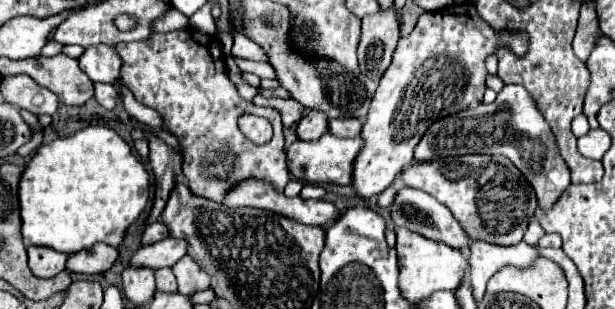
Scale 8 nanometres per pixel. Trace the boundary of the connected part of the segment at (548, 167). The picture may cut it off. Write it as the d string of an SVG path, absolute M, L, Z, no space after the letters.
M506 84L492 104L480 104L476 108L468 108L434 122L416 146L414 160L430 162L434 158L450 158L464 154L506 156L532 184L538 196L538 206L542 210L550 210L550 206L554 206L554 202L570 186L570 170L564 158L558 154L556 138L546 118L542 118L532 94L524 86Z

